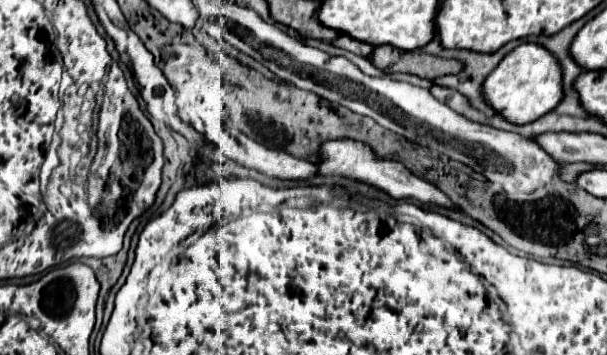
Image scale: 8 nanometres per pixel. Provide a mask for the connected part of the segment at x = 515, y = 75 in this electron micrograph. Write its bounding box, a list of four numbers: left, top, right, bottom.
[482,44,562,124]

